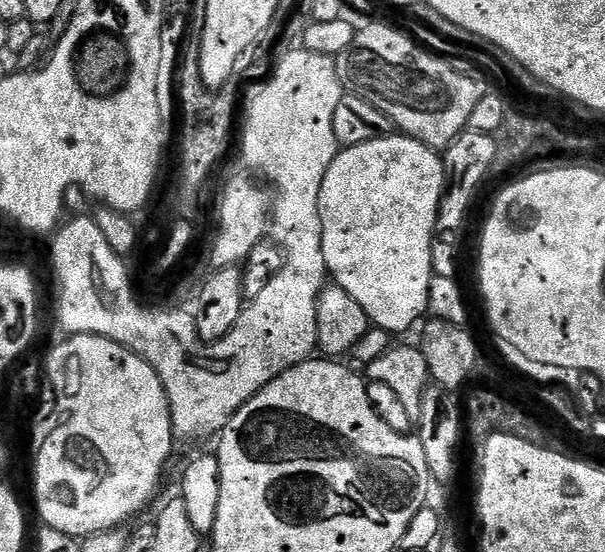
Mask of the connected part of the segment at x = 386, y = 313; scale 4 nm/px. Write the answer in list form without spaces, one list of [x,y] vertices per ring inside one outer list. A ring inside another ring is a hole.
[[[395,132],[388,138],[380,140],[368,140],[364,144],[345,147],[335,158],[324,176],[324,184],[320,188],[320,200],[318,207],[322,213],[322,247],[324,248],[324,260],[329,277],[333,279],[337,286],[344,288],[348,296],[356,299],[356,304],[364,308],[366,315],[370,317],[371,323],[377,329],[388,330],[391,335],[398,336],[401,330],[410,330],[429,311],[428,288],[430,281],[434,278],[434,261],[432,252],[434,251],[434,239],[436,237],[436,227],[438,224],[438,209],[442,206],[442,196],[448,185],[446,177],[446,167],[443,159],[439,157],[430,147],[418,142],[415,138],[408,138],[401,132]]]

